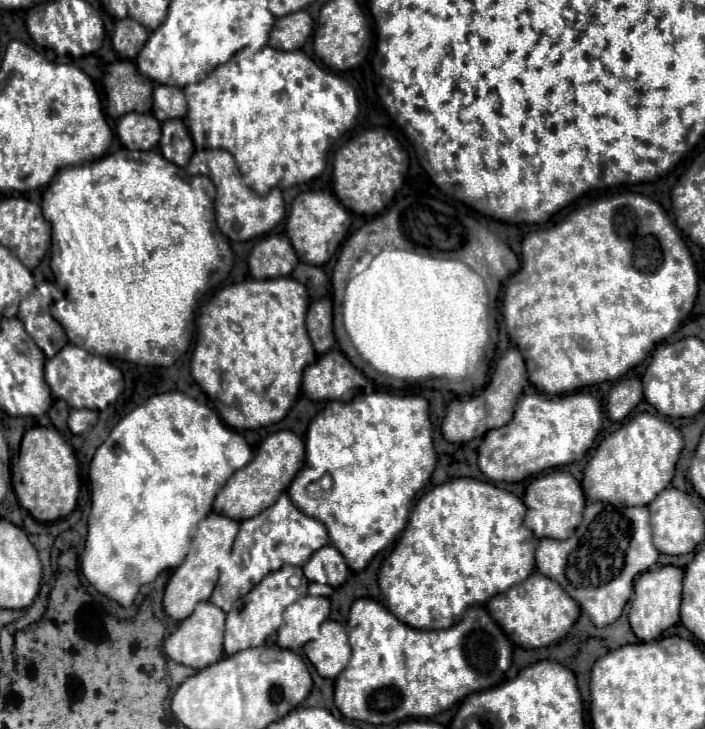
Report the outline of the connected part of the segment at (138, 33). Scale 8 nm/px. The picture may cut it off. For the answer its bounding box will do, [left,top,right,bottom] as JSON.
[112,18,148,60]

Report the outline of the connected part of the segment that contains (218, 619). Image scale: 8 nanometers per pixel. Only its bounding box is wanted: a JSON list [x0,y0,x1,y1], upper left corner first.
[164,602,226,670]

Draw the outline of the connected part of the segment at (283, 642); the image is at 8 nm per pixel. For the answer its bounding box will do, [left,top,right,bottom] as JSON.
[276,596,330,650]

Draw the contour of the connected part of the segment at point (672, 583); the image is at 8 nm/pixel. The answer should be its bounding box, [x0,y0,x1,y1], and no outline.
[630,566,684,642]

